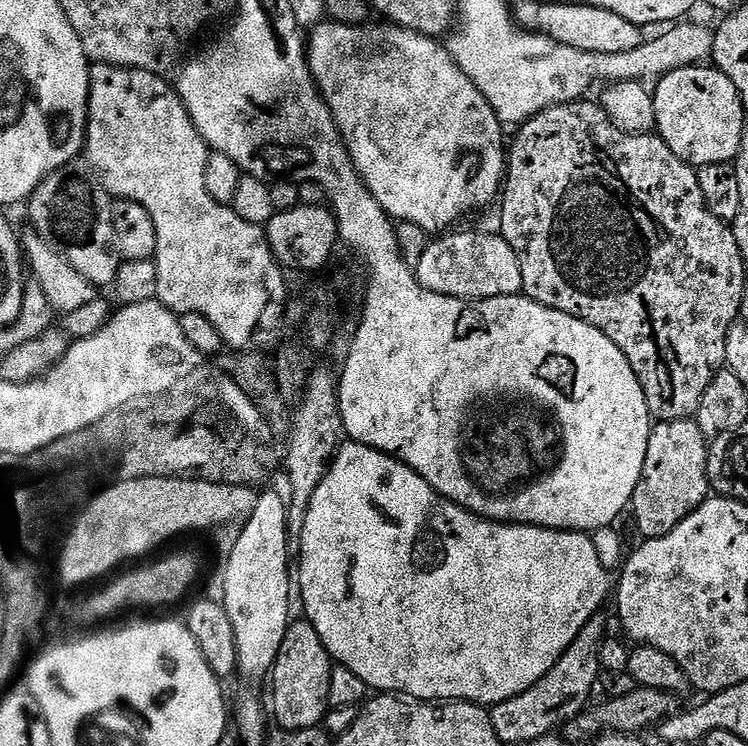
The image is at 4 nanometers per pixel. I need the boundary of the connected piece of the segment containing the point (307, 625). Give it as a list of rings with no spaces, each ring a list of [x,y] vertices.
[[[307,618],[299,619],[293,619],[289,623],[288,629],[284,631],[284,637],[278,646],[276,660],[272,663],[270,673],[270,681],[272,680],[272,708],[270,704],[270,712],[271,715],[272,712],[276,715],[276,720],[280,723],[277,725],[284,730],[315,728],[325,719],[328,687],[331,684],[334,667],[334,661],[329,656],[318,630],[314,630],[314,626]]]

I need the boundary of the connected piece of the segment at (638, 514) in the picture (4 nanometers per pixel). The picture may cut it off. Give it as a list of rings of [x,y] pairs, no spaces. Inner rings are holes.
[[[688,418],[688,420],[660,420],[651,425],[648,433],[648,445],[646,446],[646,454],[644,455],[644,461],[640,467],[640,474],[634,481],[634,487],[630,493],[630,504],[632,500],[632,516],[636,519],[636,524],[642,531],[648,532],[644,534],[656,534],[661,530],[667,530],[672,527],[673,524],[684,519],[686,513],[701,499],[700,491],[703,490],[704,484],[706,485],[706,477],[708,474],[708,450],[710,444],[706,439],[704,432],[696,425],[695,419]]]

